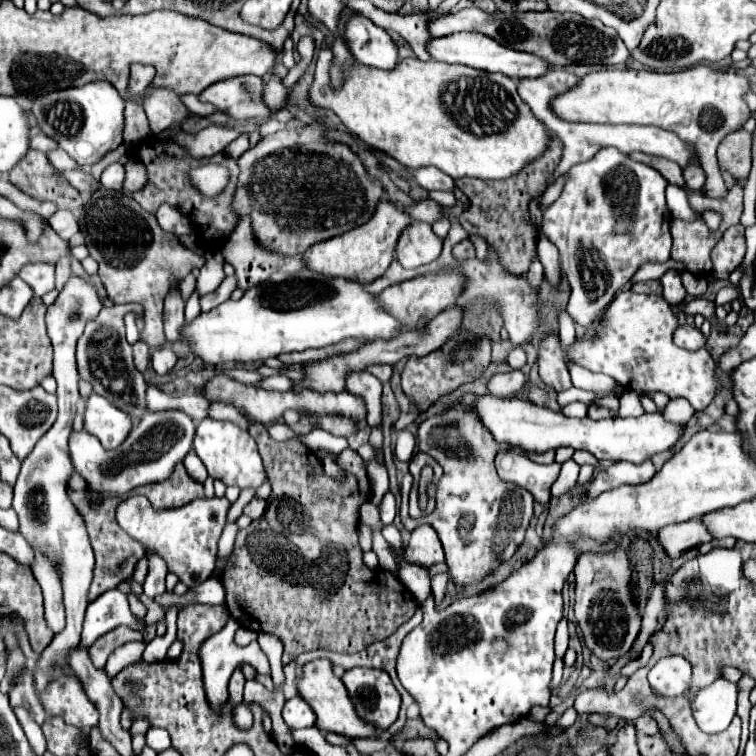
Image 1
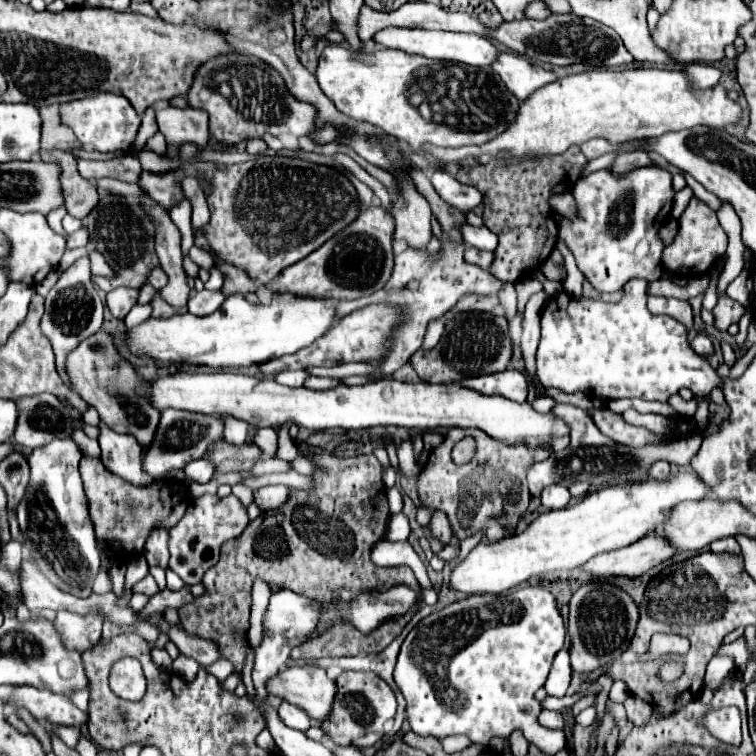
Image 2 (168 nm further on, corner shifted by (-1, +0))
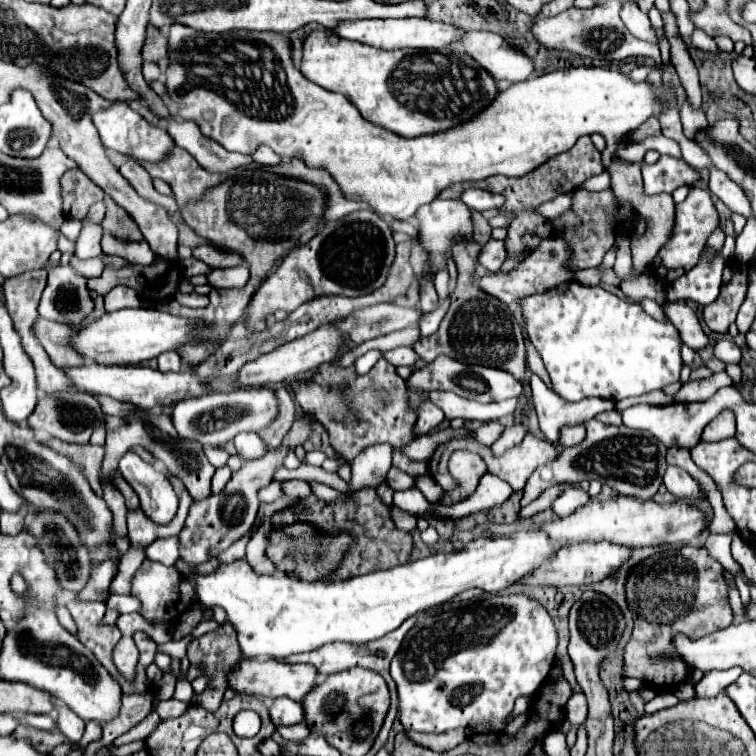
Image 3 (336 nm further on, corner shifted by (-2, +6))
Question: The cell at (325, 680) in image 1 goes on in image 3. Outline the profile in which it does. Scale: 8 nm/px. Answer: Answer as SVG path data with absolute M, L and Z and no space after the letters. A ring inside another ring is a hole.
M243 659L235 665L235 671L227 675L229 687L237 693L247 693L247 695L257 695L257 697L267 697L267 699L277 699L277 697L289 697L295 701L301 701L311 687L315 687L315 677L317 671L311 665L289 665L283 661L275 659Z

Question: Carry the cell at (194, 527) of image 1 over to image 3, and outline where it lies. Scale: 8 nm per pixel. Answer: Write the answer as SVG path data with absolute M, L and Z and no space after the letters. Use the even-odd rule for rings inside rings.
M313 413L299 415L295 419L293 427L289 429L289 433L285 435L281 447L269 451L263 459L243 463L243 467L233 473L233 477L229 479L229 483L225 485L225 489L219 495L209 495L207 499L195 501L191 505L187 521L179 533L179 539L181 539L179 551L181 551L183 561L187 561L191 565L205 563L211 557L217 557L219 553L223 553L231 543L235 543L237 539L241 539L243 535L249 533L249 529L257 517L257 509L259 509L259 497L257 497L259 489L267 487L273 481L275 471L283 465L283 459L289 451L295 451L295 447L299 447L311 439L313 421L315 421Z

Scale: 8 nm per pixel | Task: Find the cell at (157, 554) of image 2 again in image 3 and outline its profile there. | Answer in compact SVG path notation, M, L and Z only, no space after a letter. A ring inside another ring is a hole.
M127 451L119 461L119 471L137 493L143 511L155 523L169 523L179 507L179 497L169 477L155 465L145 463L139 455Z

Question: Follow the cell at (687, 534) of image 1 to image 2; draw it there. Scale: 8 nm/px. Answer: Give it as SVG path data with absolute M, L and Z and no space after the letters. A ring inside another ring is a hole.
M654 531L624 549L594 557L584 565L584 571L592 575L638 577L658 565L668 563L676 553L678 549L664 535Z

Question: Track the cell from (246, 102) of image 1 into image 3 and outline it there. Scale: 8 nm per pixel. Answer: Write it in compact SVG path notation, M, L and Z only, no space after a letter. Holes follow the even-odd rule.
M171 25L169 29L169 65L165 69L165 77L165 95L179 105L179 117L185 121L195 121L205 137L221 143L227 151L253 155L259 145L267 145L279 157L299 157L307 167L325 169L347 199L367 201L375 213L387 213L389 217L403 221L411 219L421 205L431 203L437 193L453 183L481 181L491 175L523 177L553 155L571 149L583 135L601 133L605 137L606 150L602 152L602 164L607 169L611 164L611 155L627 131L633 131L645 123L647 117L659 115L663 105L675 105L675 95L669 83L663 83L661 95L655 95L649 83L631 81L621 71L609 71L603 67L559 69L541 77L529 77L521 83L511 83L467 123L407 139L375 127L359 115L349 99L305 79L293 65L291 39L287 35L243 29L203 33L185 25Z

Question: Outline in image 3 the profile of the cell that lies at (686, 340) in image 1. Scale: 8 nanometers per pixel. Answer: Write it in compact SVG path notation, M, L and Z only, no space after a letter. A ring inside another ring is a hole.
M721 339L713 345L713 351L717 359L723 363L739 363L741 361L741 349L731 341L731 339Z

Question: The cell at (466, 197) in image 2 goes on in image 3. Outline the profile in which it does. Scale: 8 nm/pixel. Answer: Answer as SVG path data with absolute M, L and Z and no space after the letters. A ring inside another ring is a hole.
M465 189L461 195L463 203L467 203L467 207L471 207L473 211L491 211L491 209L501 209L505 203L503 195L491 193L487 189Z

